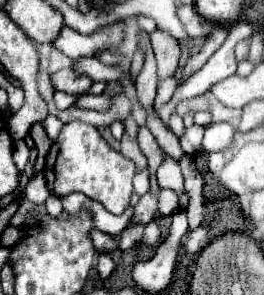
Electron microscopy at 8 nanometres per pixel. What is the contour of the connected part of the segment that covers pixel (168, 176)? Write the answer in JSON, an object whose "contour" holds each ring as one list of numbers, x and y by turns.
{"contour":[[169,155,163,157,163,163,157,169,157,183,161,189,173,189,177,193,183,191,183,175,179,163,173,157]]}

